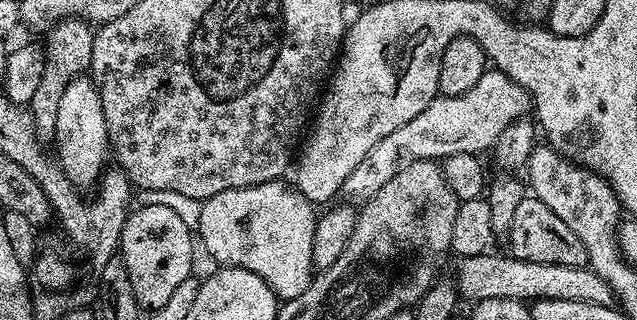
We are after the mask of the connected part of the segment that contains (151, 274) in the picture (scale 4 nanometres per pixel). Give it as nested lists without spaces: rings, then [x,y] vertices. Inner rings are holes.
[[[144,204],[135,207],[126,218],[120,255],[128,270],[128,282],[138,280],[136,296],[162,296],[162,272],[193,273],[196,268],[194,244],[196,248],[191,225],[180,222],[180,217],[168,210],[168,206]]]

